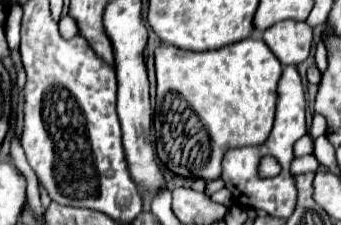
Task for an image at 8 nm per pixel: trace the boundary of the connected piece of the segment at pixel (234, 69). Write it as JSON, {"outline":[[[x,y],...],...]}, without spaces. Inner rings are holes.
{"outline":[[[249,37],[237,41],[233,45],[195,53],[183,51],[173,45],[159,45],[155,49],[155,69],[157,69],[157,107],[155,107],[155,143],[157,155],[167,169],[181,177],[195,177],[213,181],[221,177],[221,161],[225,151],[245,147],[245,145],[259,145],[265,143],[275,119],[275,105],[277,105],[277,81],[281,79],[283,67],[279,59],[273,57],[271,49],[263,45],[263,39]]]}

